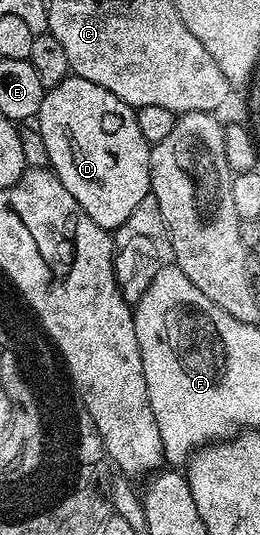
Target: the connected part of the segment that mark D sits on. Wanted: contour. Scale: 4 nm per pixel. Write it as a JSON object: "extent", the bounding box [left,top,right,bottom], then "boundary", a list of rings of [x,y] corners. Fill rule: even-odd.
{"extent":[34,75,152,231],"boundary":[[[70,75],[62,79],[52,89],[45,92],[42,107],[34,118],[35,128],[42,135],[42,143],[46,143],[48,163],[57,179],[78,199],[80,206],[98,223],[98,227],[114,231],[150,195],[152,180],[150,179],[150,142],[138,128],[136,109],[127,105],[118,95],[106,91],[106,87],[98,87],[98,83],[90,83],[90,79]]]}

